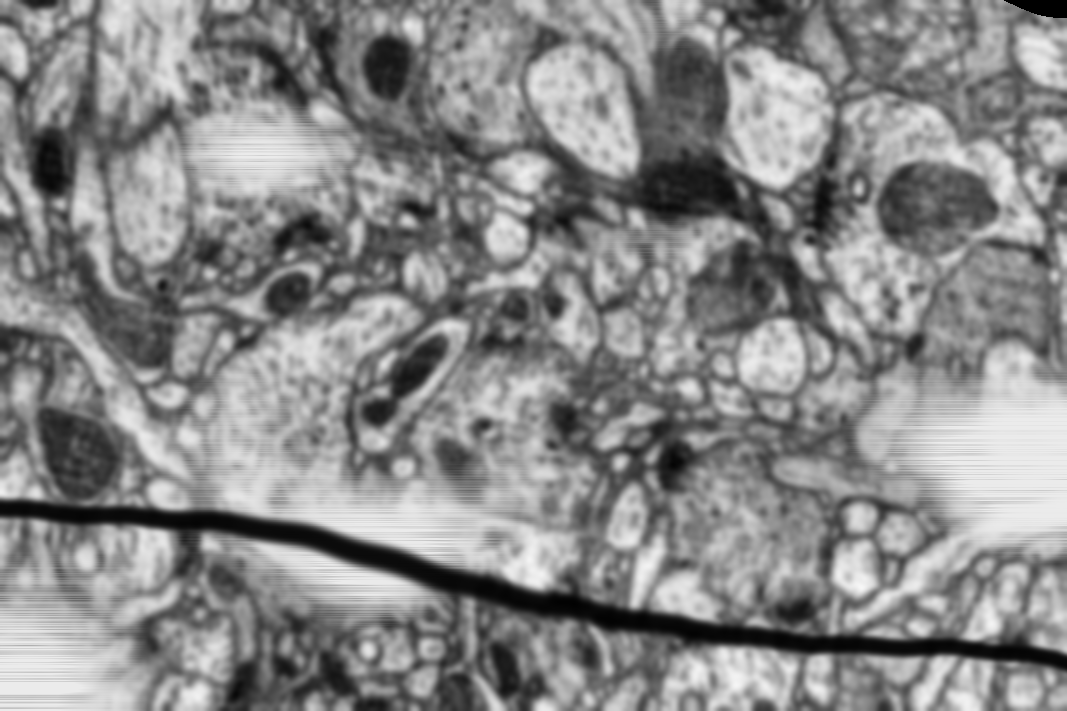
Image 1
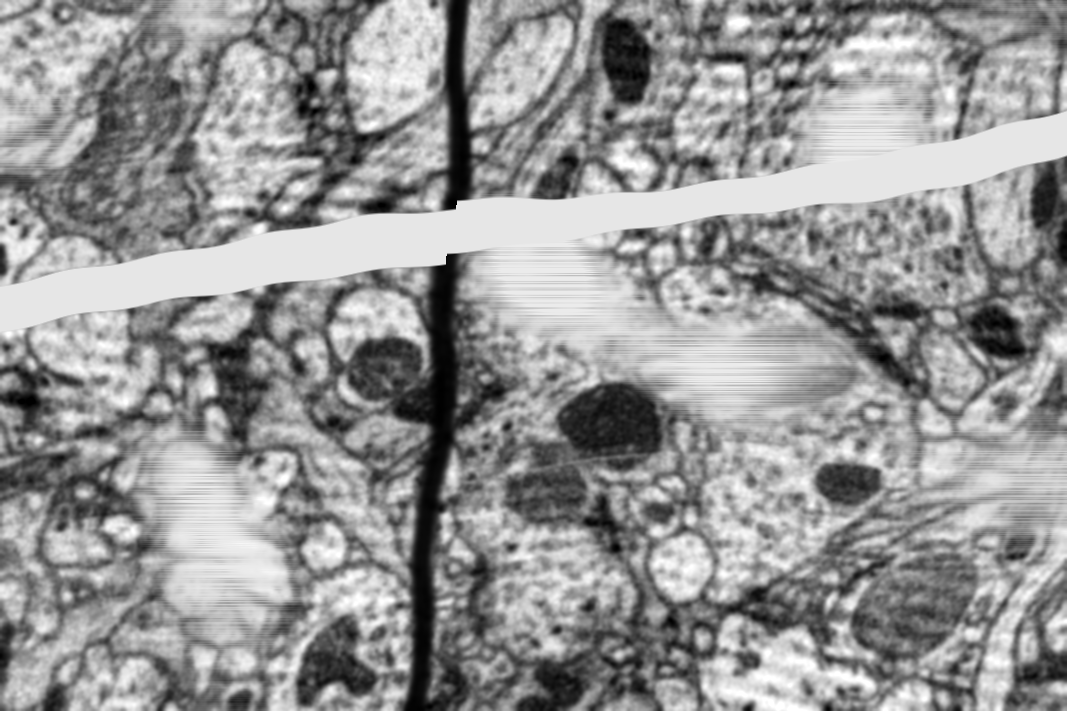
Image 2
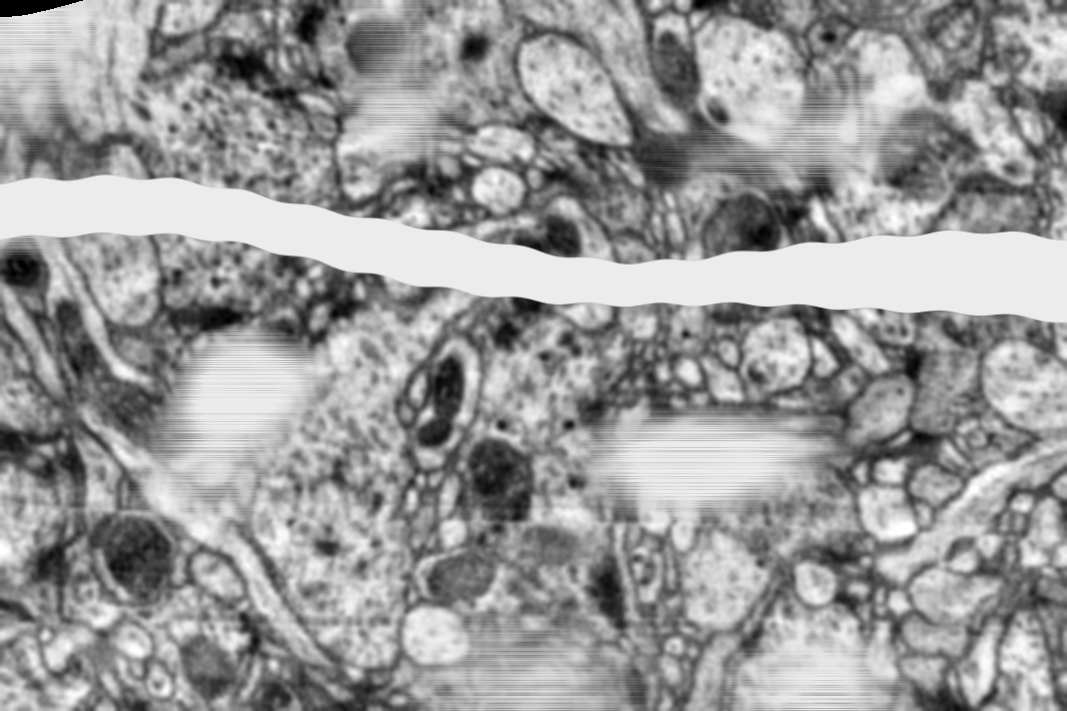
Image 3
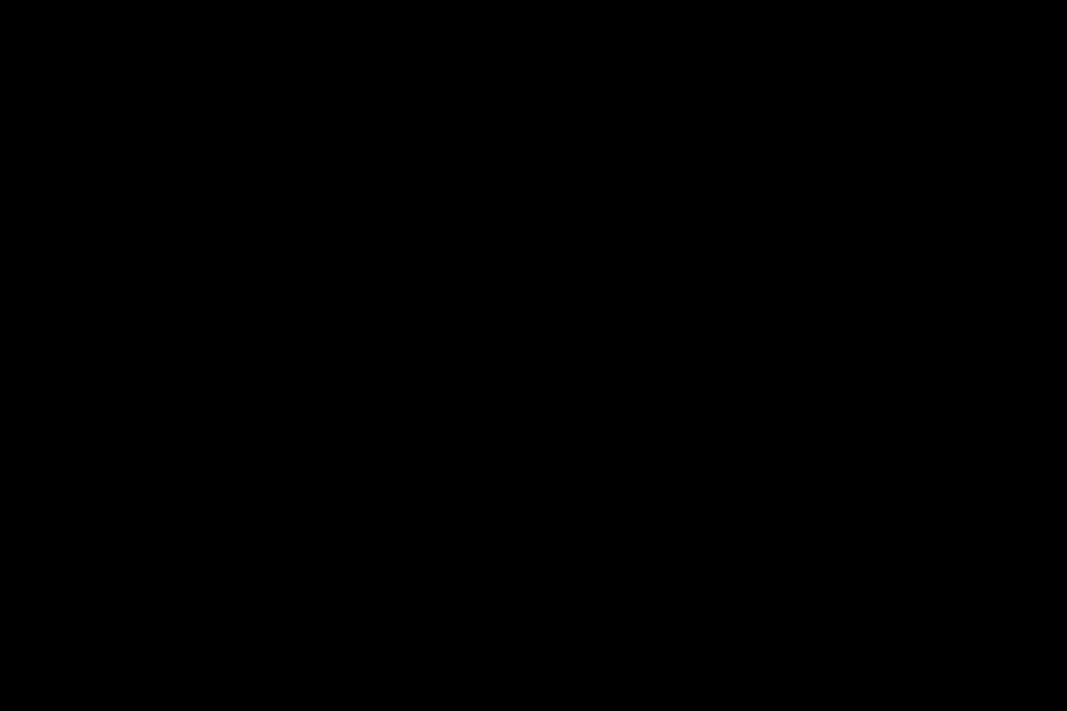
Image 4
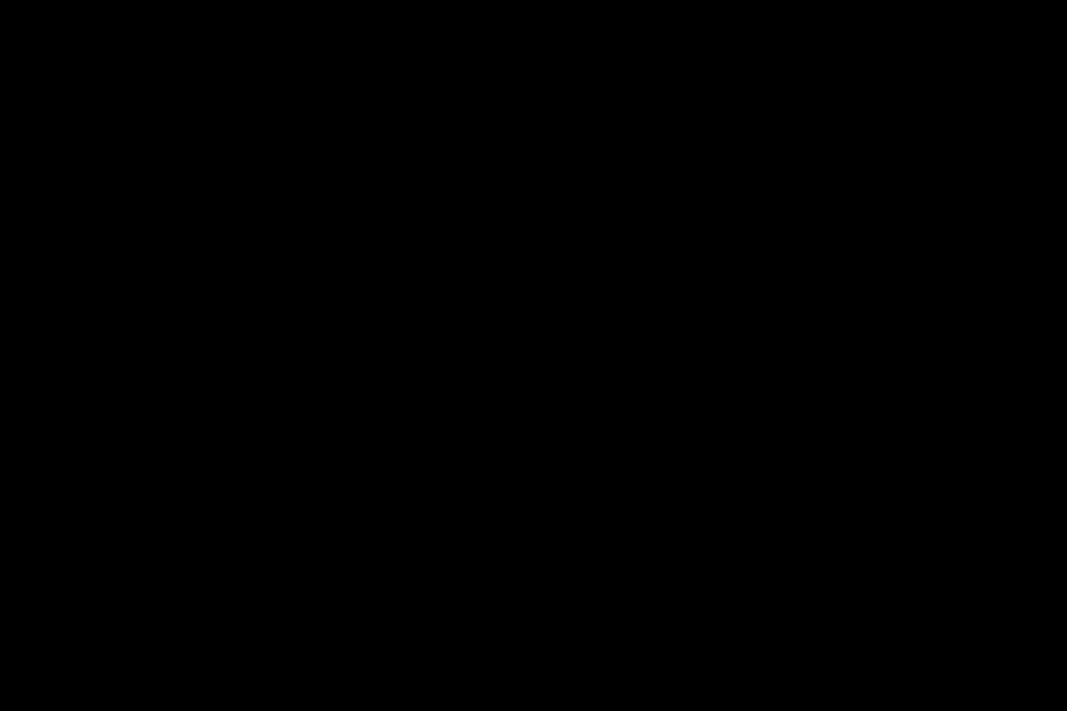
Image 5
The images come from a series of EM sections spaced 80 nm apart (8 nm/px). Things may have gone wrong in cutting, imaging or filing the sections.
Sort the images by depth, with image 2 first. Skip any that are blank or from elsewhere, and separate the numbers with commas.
2, 3, 1

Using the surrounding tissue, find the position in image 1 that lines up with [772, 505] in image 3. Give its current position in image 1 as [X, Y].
[746, 539]

